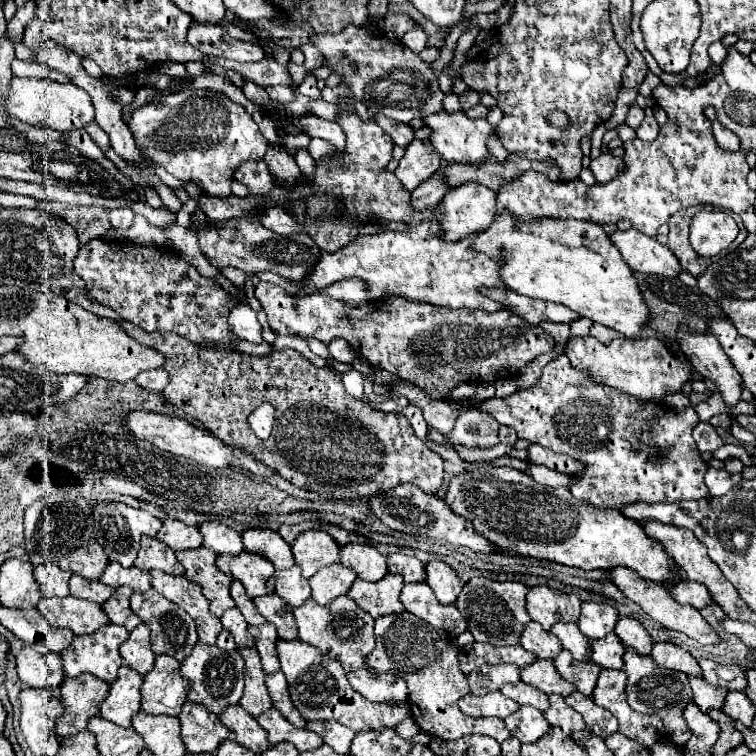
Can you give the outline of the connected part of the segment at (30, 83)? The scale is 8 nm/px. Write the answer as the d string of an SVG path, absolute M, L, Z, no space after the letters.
M12 78L10 80L10 94L4 102L4 110L26 122L26 124L44 124L48 128L68 132L68 130L78 130L84 128L94 120L94 106L92 98L86 90L74 84L56 84L50 80L36 80L36 78Z

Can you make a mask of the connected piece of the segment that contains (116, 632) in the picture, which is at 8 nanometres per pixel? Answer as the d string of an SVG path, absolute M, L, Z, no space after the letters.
M106 624L106 626L98 628L94 634L74 636L72 644L60 654L66 676L78 676L78 674L90 672L90 674L94 674L96 678L100 678L104 682L114 682L116 674L118 674L118 668L122 666L122 656L118 652L118 648L128 638L128 634L130 632L122 626L118 626L118 624Z

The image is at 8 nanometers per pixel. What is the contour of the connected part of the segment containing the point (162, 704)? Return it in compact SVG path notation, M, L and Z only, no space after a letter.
M156 656L154 670L144 676L142 710L148 714L178 716L188 694L188 680L180 674L180 662L172 656Z

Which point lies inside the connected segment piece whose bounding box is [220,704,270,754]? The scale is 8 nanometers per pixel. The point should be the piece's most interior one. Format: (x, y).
(251, 735)

